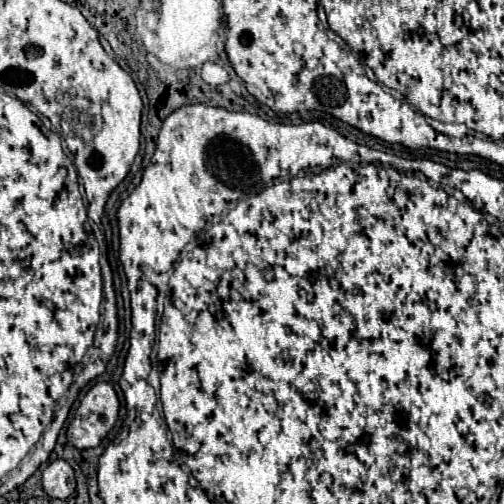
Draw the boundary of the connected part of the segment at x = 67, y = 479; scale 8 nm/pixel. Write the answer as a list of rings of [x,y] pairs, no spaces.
[[[66,460],[50,462],[42,472],[42,486],[50,498],[68,498],[76,490],[74,470]]]

